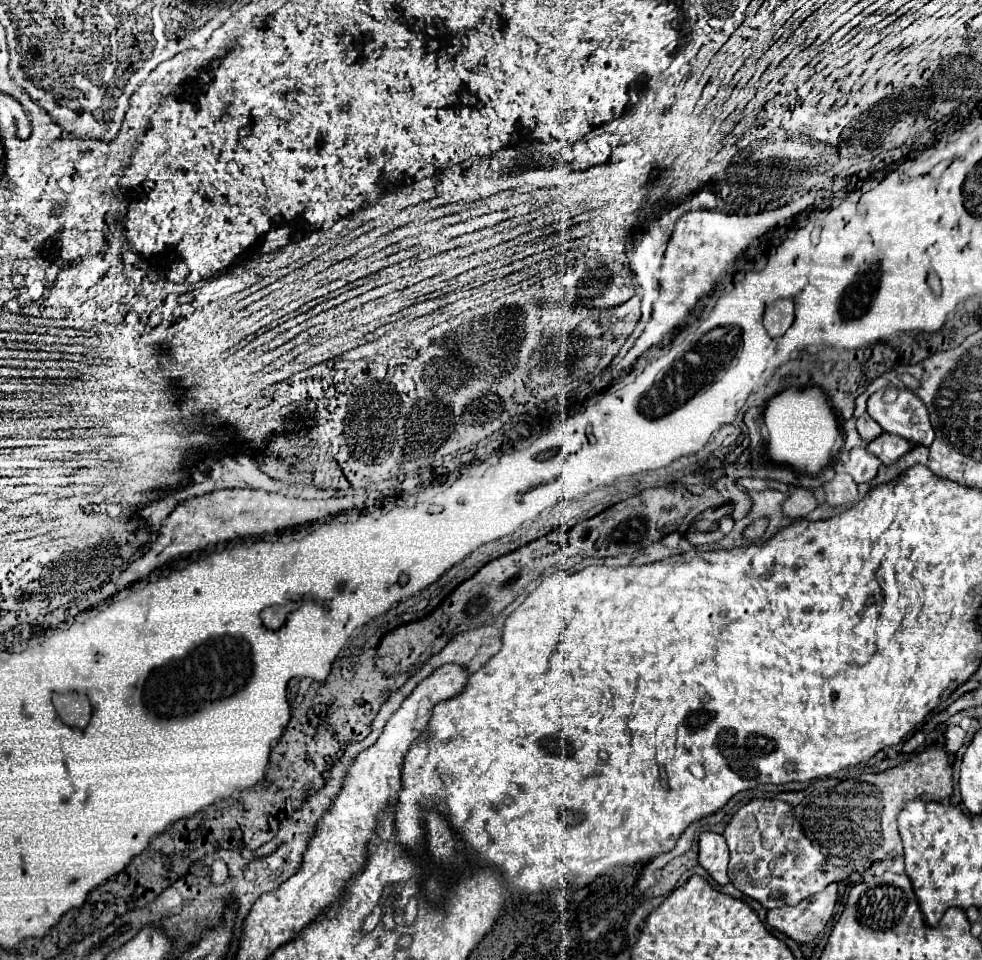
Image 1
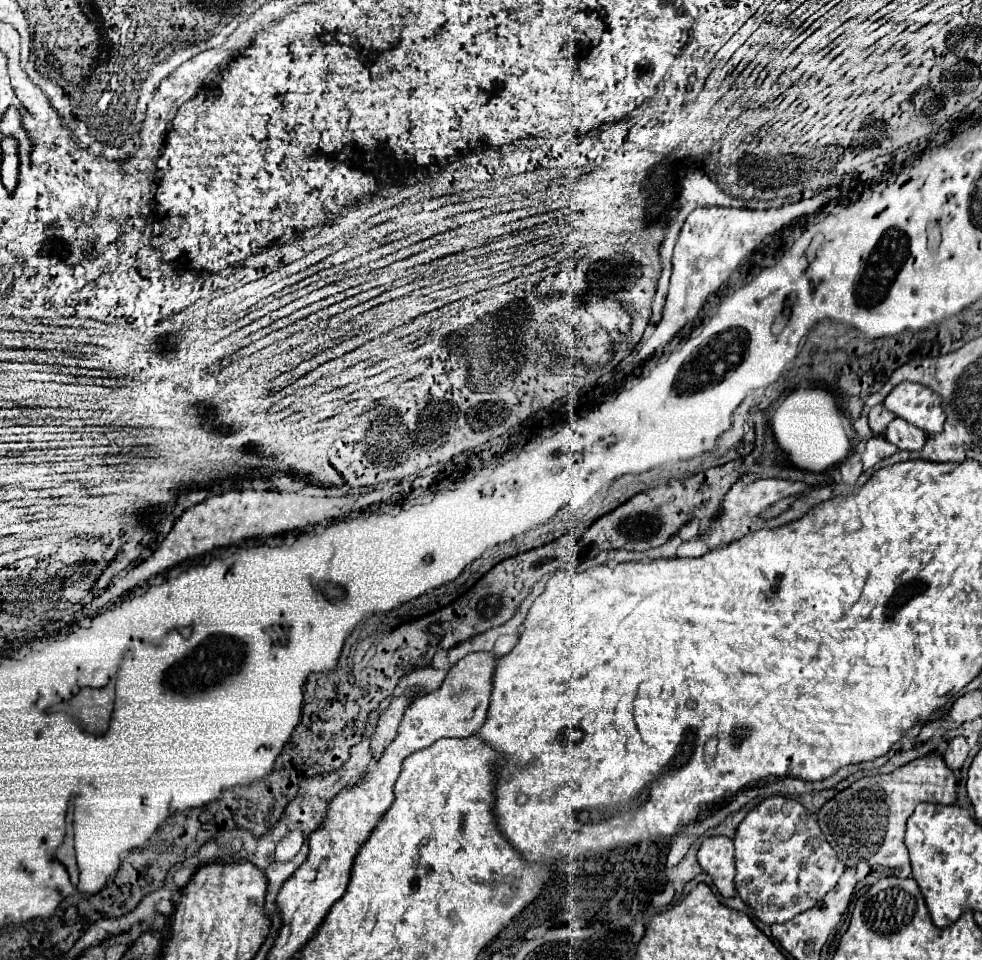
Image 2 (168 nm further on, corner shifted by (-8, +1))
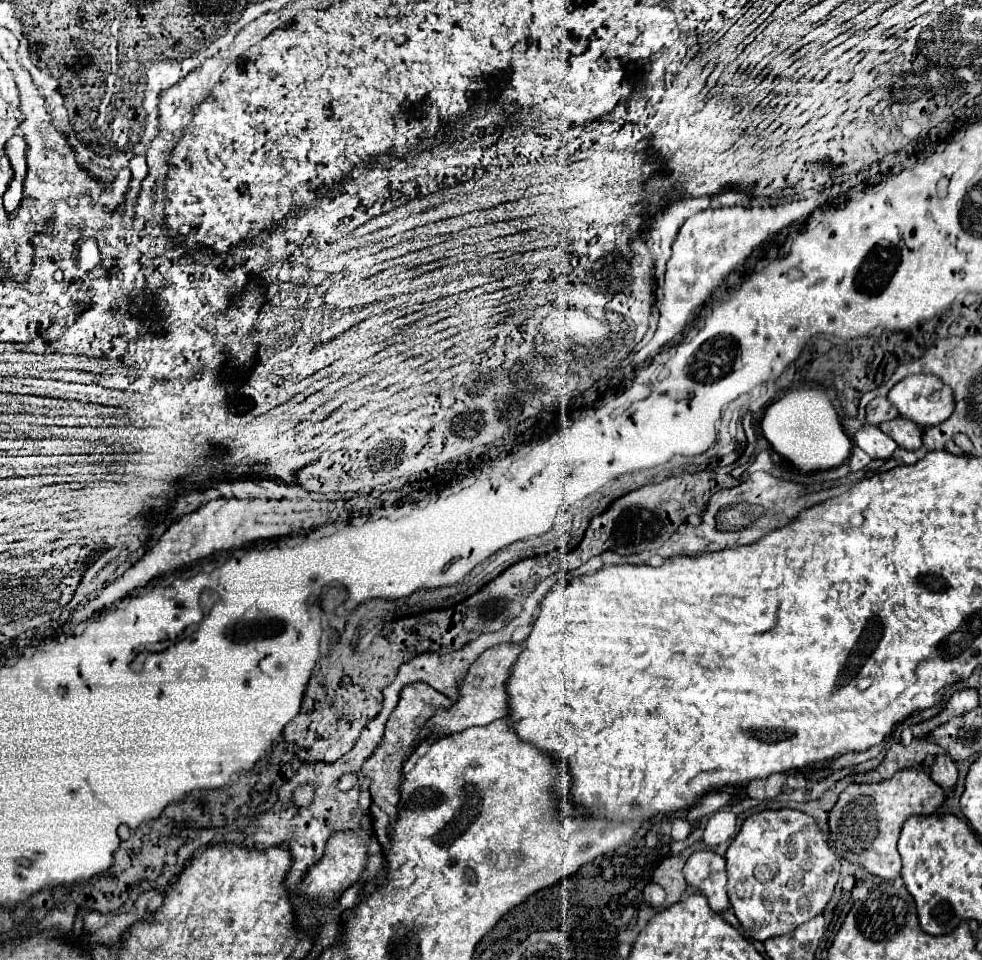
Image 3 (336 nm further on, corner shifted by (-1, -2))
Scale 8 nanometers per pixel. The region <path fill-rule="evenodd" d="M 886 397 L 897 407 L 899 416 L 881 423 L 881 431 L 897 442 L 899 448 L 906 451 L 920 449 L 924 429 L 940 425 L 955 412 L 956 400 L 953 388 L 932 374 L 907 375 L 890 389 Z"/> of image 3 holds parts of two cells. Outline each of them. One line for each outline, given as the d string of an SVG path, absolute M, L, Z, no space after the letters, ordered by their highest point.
M932 374L907 375L890 389L886 397L897 407L900 417L911 419L918 427L922 427L922 430L940 425L955 412L956 400L953 388Z
M895 417L880 424L881 431L897 442L899 448L906 451L917 451L922 447L924 430L917 423L906 417Z

